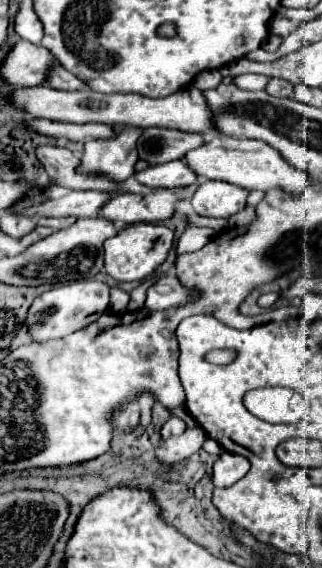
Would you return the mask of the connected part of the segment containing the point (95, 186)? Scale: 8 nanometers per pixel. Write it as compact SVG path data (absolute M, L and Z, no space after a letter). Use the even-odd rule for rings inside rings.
M38 146L36 158L42 162L50 180L70 190L104 190L118 192L118 184L98 176L84 176L76 172L76 156L66 146Z

